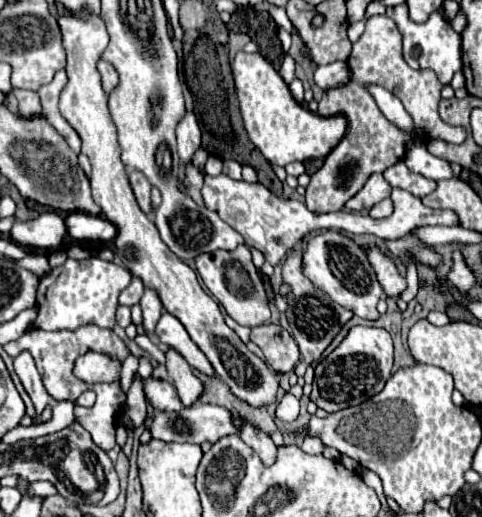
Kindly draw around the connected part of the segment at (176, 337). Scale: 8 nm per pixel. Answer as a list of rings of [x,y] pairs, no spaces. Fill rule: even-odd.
[[[163,312],[155,334],[159,336],[161,342],[175,348],[189,362],[191,368],[199,370],[205,376],[215,376],[211,362],[207,362],[207,356],[199,350],[199,346],[195,346],[195,342],[189,338],[187,330],[183,328],[183,324],[175,316],[171,316],[169,312]]]

